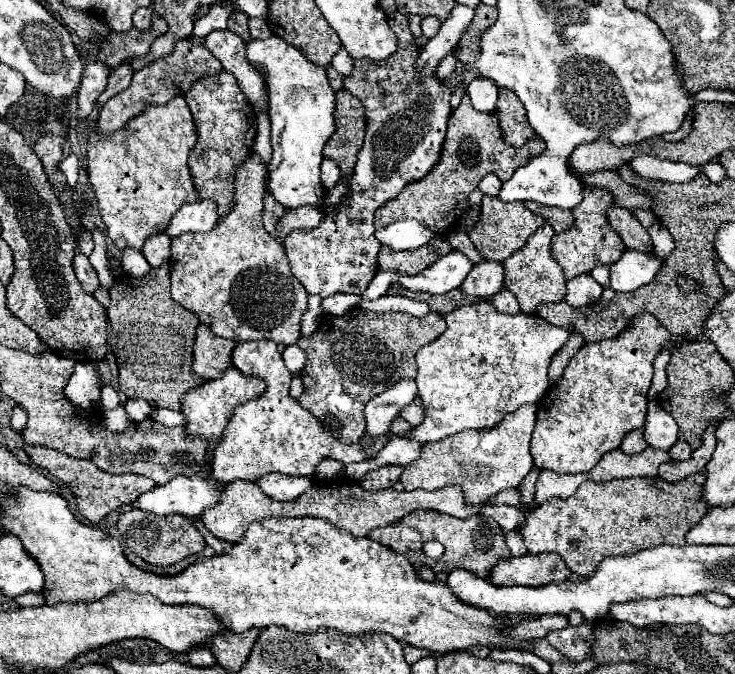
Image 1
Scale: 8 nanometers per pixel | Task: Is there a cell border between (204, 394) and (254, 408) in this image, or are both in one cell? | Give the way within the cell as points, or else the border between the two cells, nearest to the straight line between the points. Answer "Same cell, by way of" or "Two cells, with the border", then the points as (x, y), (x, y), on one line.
Two cells, with the border (225, 429), (231, 420), (233, 409), (237, 405), (253, 399), (254, 396), (261, 396), (261, 393), (265, 391), (265, 383)

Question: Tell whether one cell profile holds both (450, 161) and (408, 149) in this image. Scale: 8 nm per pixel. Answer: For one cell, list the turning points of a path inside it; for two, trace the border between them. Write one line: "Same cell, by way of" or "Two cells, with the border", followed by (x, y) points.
Two cells, with the border (374, 221), (375, 211), (379, 207), (395, 199), (409, 183), (419, 181), (419, 179), (425, 177), (439, 162), (452, 110)

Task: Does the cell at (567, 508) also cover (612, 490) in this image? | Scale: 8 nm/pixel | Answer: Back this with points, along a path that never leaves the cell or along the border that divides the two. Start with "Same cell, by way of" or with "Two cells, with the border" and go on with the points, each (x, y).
Same cell, by way of (578, 503)

